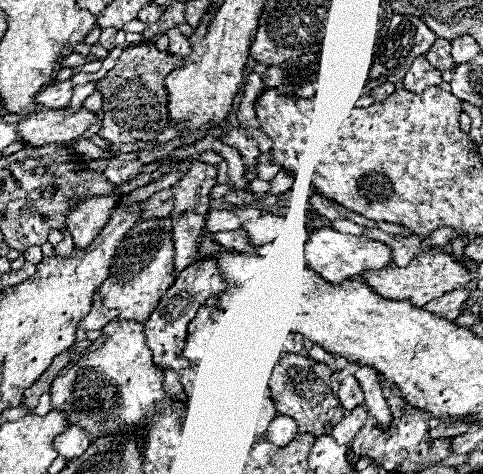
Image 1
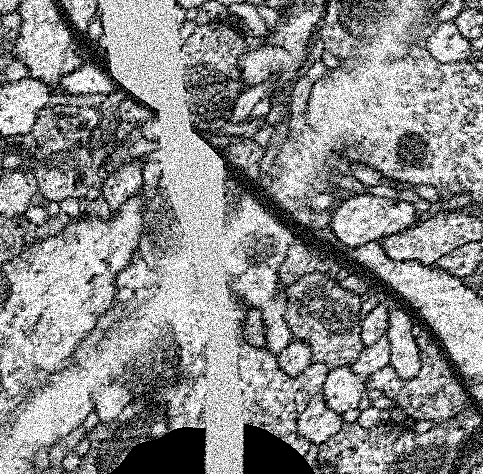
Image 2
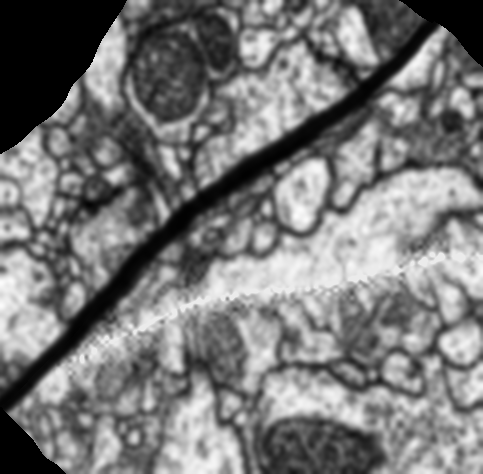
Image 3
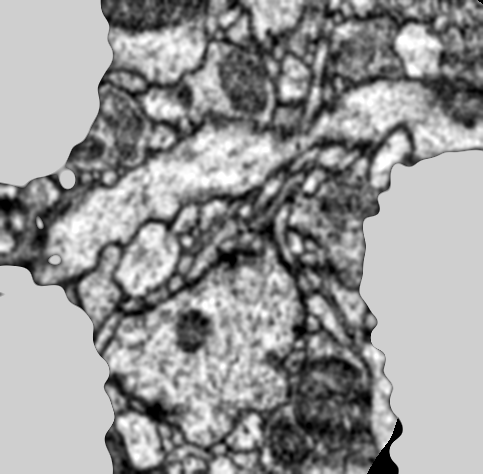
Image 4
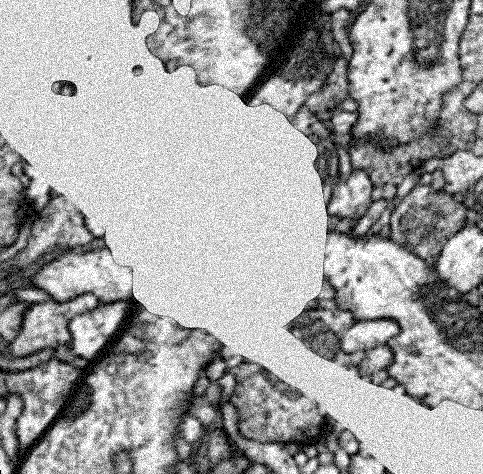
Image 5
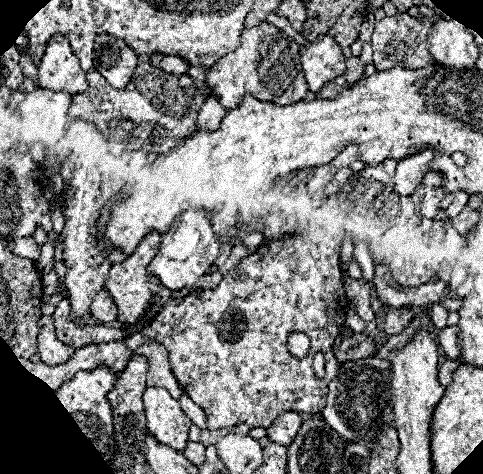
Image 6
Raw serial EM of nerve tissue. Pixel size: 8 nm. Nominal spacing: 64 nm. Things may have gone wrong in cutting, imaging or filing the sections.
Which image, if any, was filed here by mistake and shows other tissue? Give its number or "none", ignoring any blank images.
none

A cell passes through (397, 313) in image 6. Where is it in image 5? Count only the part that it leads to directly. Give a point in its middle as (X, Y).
(234, 465)

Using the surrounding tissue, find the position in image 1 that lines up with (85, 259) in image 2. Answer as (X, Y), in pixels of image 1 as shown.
(50, 303)

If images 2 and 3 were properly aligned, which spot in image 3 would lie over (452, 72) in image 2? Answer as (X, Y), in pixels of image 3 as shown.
(278, 65)

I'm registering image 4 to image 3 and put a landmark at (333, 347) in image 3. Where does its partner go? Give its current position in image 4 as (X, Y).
(141, 101)

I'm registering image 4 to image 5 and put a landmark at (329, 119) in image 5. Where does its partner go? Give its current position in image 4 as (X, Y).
(232, 32)

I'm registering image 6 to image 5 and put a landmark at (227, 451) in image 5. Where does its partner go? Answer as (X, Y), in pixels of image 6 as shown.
(395, 308)

